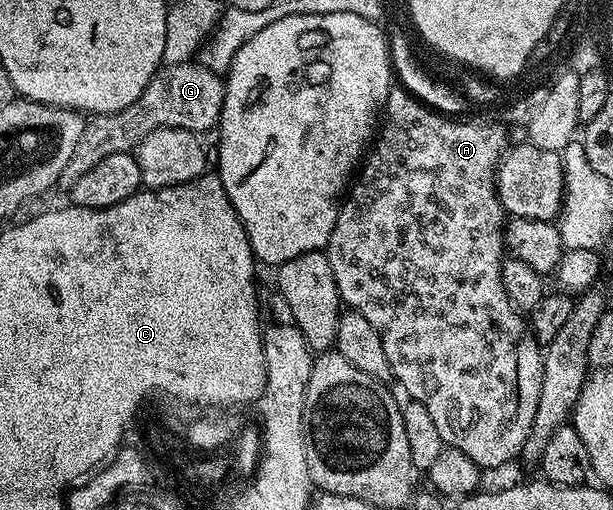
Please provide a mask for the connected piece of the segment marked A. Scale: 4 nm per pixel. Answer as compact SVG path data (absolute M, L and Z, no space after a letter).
M403 87L391 88L384 106L380 132L372 148L365 154L360 172L349 186L348 196L341 202L336 227L324 252L328 263L332 263L332 275L336 279L339 298L345 304L347 301L350 304L347 306L353 312L364 315L364 319L368 319L368 323L376 327L380 343L384 343L384 355L388 355L393 380L402 384L409 400L424 403L428 415L432 415L432 423L436 423L436 431L440 431L443 446L462 451L483 471L513 462L521 454L525 439L532 431L532 421L540 398L544 349L534 337L527 318L508 299L502 282L504 210L498 198L496 174L498 162L508 148L506 129L502 125L493 125L490 121L456 120L460 119L435 111Z

